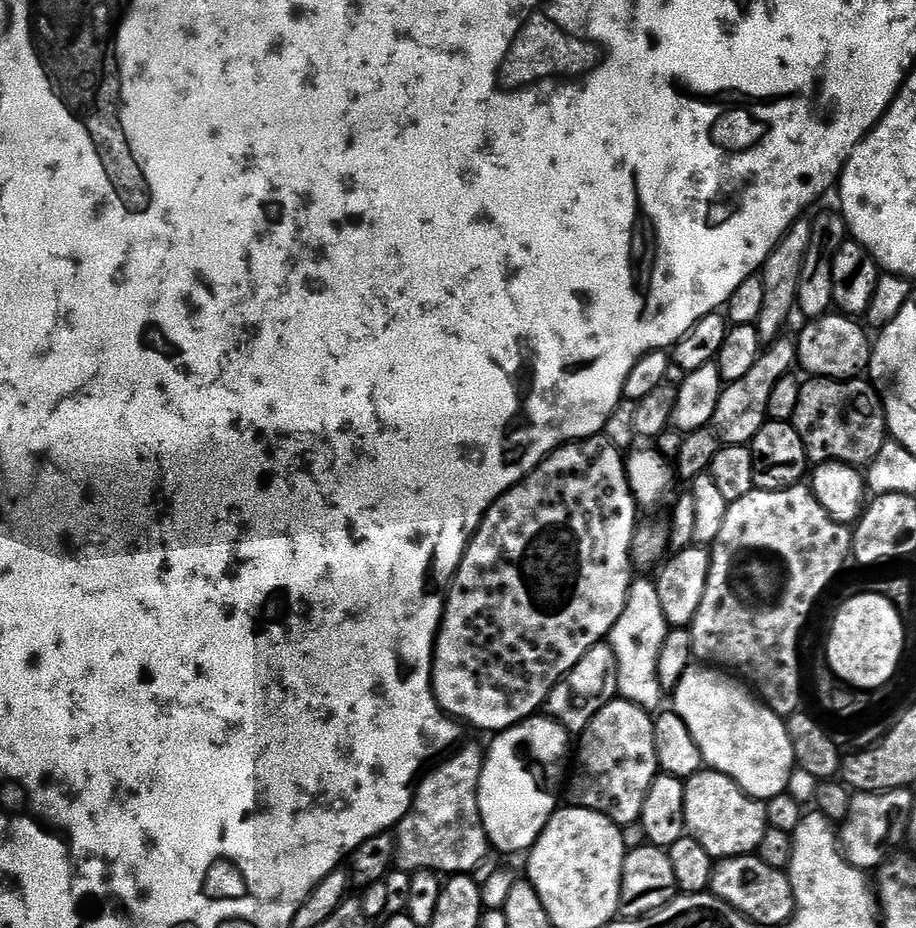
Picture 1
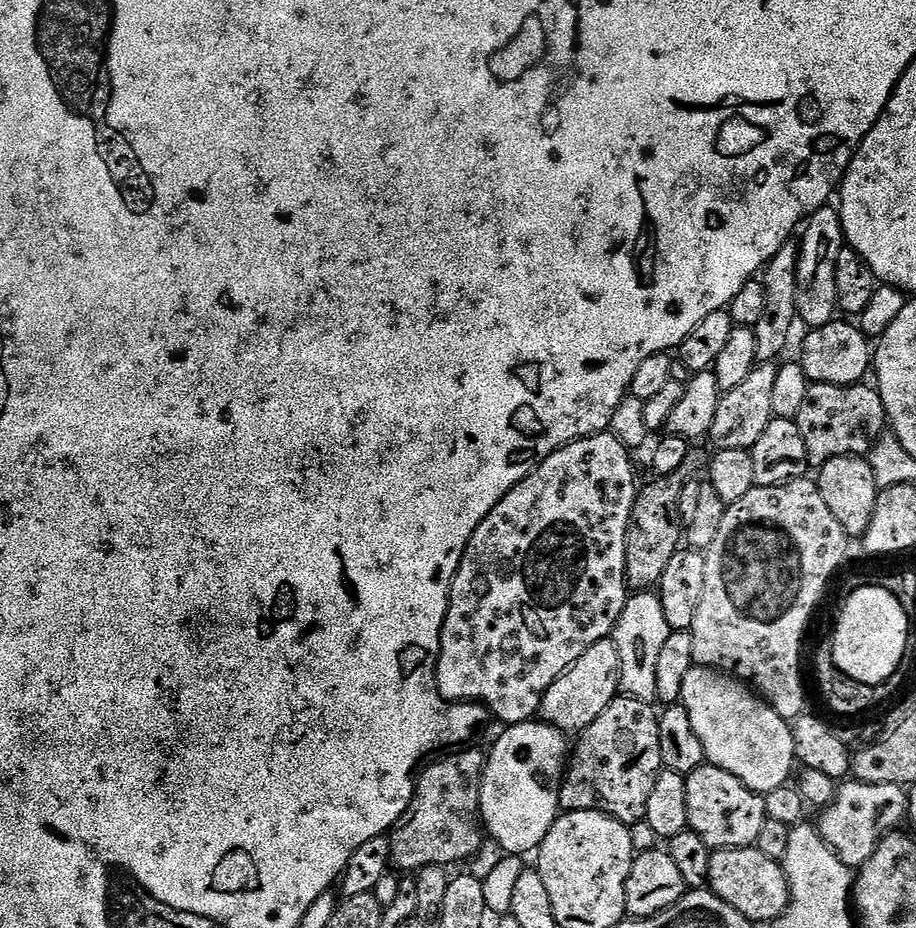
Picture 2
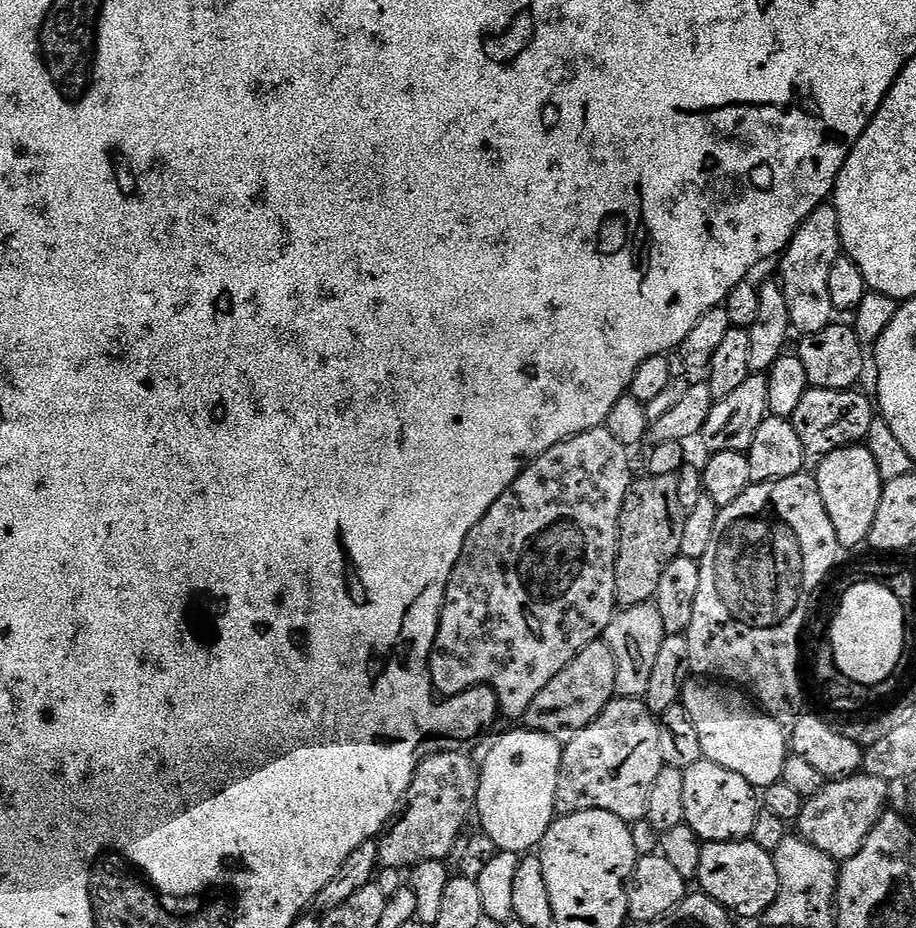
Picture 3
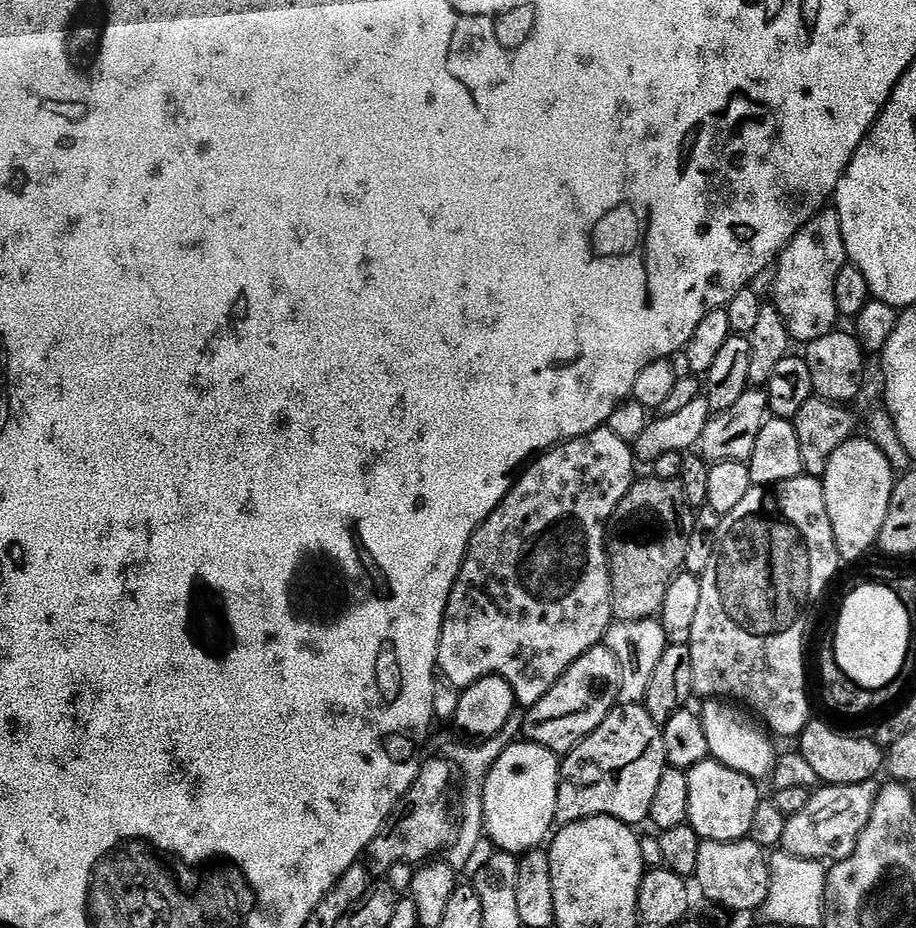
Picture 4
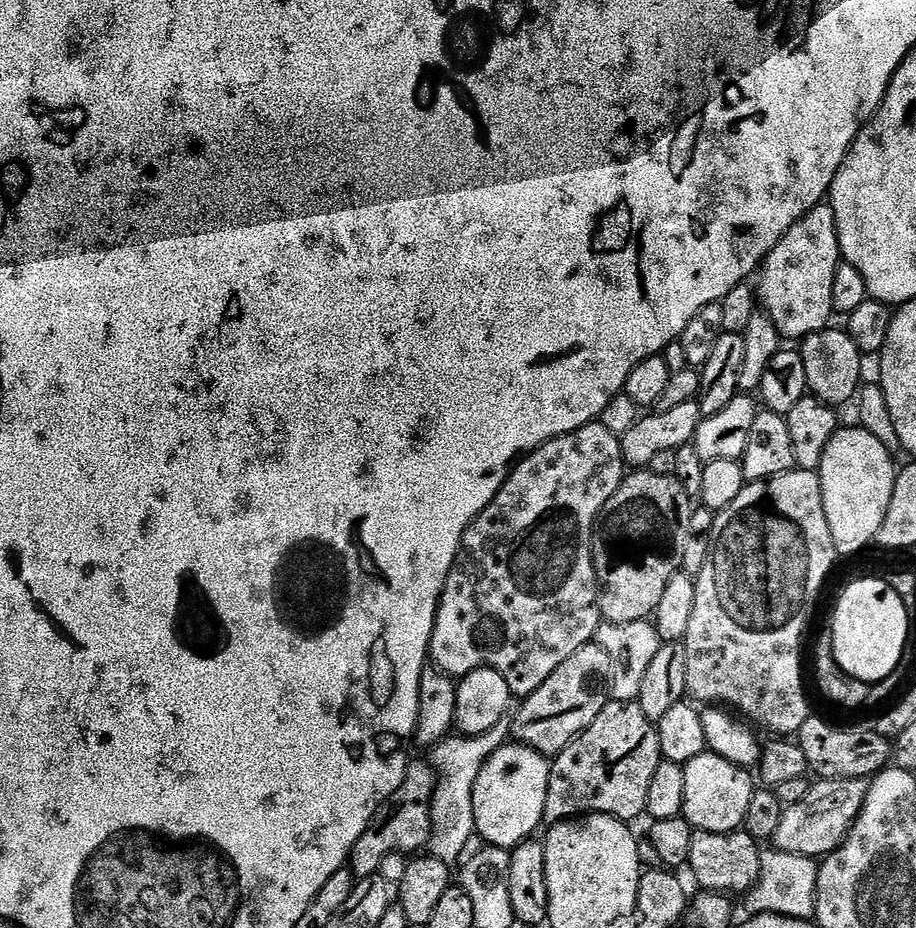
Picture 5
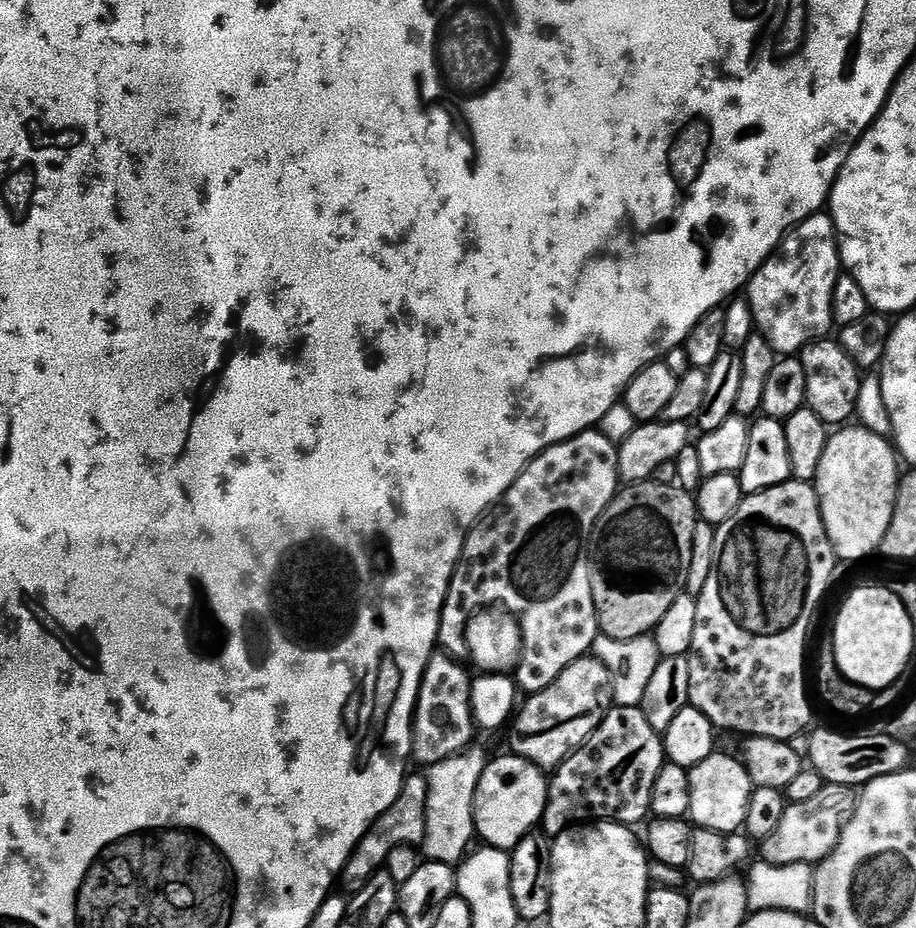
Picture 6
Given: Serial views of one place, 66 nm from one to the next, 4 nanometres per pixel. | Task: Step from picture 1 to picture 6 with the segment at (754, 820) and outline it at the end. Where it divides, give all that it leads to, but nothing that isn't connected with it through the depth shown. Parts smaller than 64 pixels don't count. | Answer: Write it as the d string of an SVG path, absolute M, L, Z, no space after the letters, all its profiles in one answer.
M723 750L713 752L706 762L690 769L690 806L687 819L696 828L715 832L740 832L747 822L753 786L752 779L744 769L743 759L727 756Z

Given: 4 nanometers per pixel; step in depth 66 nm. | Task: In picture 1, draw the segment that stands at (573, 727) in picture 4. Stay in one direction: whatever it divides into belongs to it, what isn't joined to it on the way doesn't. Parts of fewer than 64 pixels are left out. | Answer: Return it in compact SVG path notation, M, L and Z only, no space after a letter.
M607 642L598 643L552 687L546 705L547 715L557 720L569 733L579 734L592 721L594 714L602 710L602 706L617 699L617 682L618 662L614 658L612 645Z

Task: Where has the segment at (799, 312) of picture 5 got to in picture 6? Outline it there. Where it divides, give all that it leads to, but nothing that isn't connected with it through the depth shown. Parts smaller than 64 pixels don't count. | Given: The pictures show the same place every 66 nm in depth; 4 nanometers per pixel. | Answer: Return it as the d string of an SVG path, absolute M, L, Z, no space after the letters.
M817 214L797 224L781 240L768 261L753 274L746 285L746 299L752 308L756 328L761 335L767 337L770 346L778 354L799 354L813 340L827 337L831 333L828 331L834 328L832 295L836 279L841 274L840 246L836 228L832 224L832 217L828 214Z

